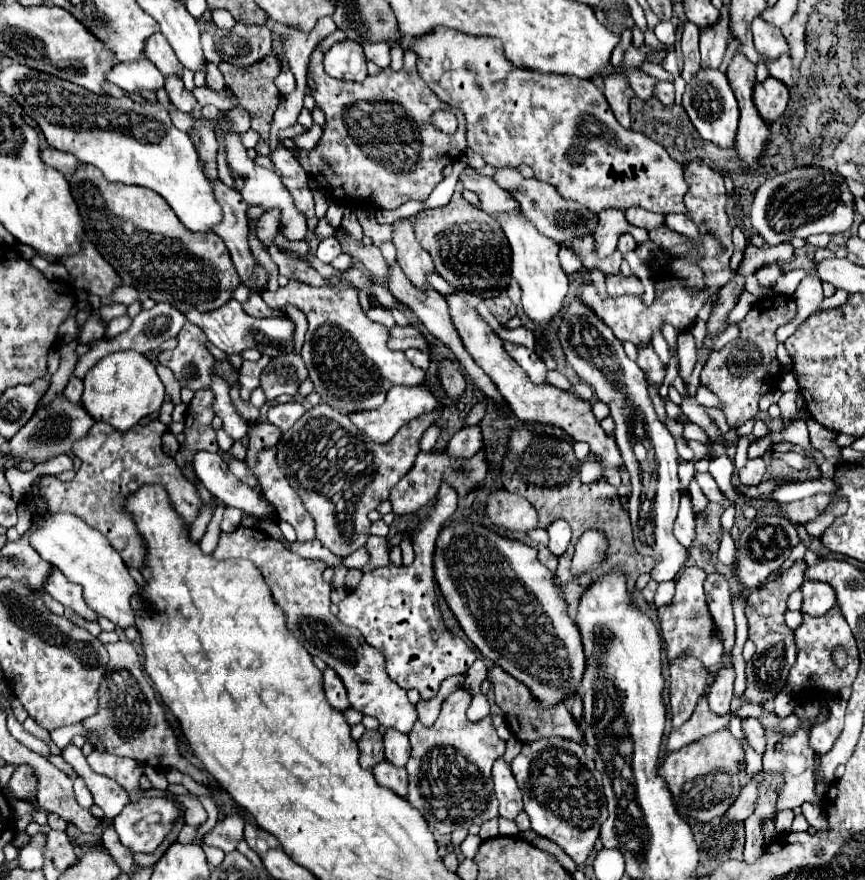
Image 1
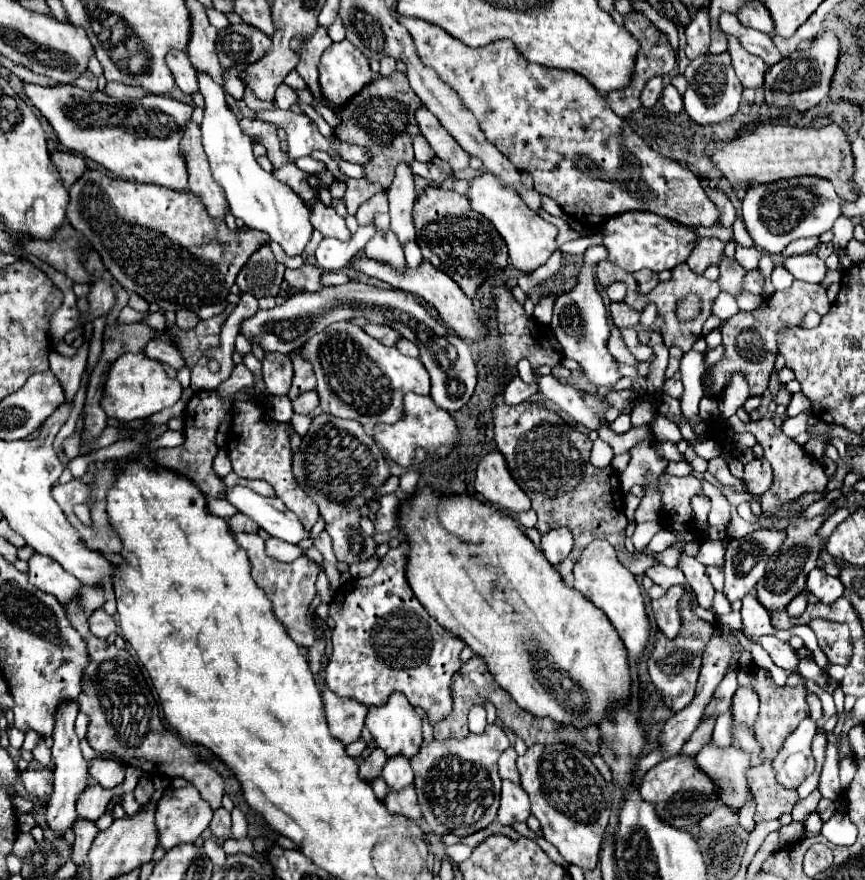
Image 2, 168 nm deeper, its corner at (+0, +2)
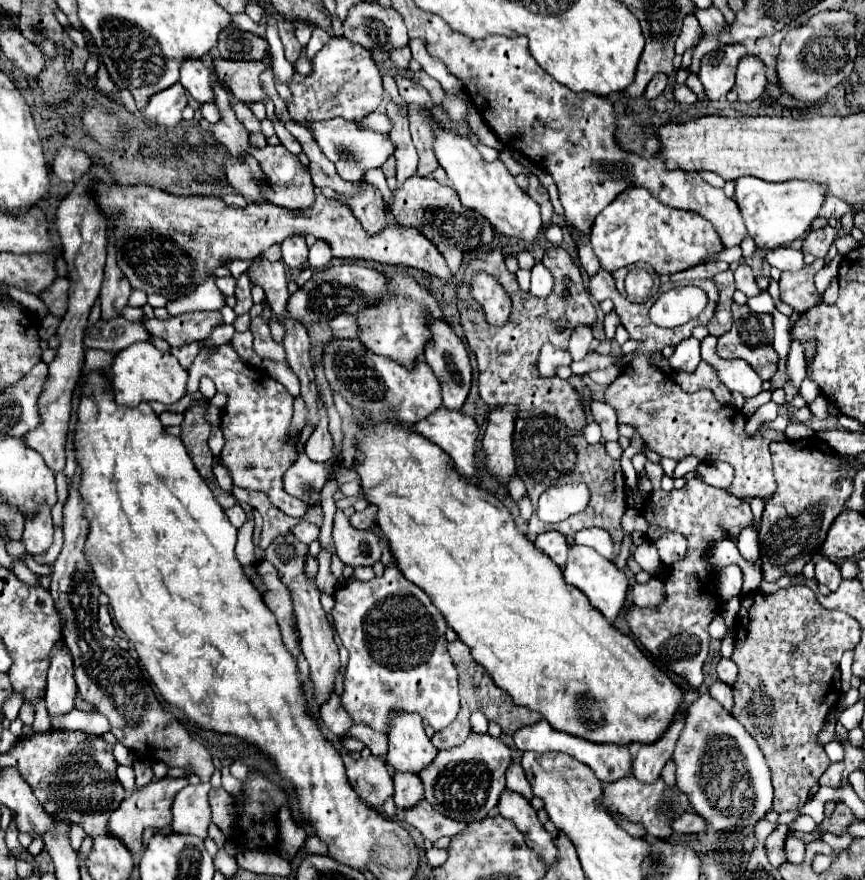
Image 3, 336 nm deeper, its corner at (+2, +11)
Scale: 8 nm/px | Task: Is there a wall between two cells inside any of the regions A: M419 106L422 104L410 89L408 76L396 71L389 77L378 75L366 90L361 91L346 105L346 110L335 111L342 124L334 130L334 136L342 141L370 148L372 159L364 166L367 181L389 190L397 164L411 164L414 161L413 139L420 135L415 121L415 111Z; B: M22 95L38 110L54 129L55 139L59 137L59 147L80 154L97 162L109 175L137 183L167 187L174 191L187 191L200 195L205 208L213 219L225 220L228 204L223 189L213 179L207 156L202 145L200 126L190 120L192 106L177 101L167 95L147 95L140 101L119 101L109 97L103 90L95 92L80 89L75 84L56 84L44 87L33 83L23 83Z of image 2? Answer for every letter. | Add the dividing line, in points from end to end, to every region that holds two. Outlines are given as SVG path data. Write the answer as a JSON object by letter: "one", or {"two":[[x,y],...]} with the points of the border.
{"A":"one","B":{"two":[[189,119],[179,144],[186,165],[188,189]]}}

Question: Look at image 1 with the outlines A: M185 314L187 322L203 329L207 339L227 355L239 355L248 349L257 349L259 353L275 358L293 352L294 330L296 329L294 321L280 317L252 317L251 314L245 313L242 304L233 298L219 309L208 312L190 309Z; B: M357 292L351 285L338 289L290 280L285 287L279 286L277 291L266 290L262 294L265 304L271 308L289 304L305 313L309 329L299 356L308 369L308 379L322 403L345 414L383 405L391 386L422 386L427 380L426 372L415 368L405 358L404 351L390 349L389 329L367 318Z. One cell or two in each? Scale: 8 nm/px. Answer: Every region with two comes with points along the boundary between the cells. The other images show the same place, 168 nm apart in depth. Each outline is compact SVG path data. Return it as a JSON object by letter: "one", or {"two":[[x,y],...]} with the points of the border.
{"A":"one","B":"one"}

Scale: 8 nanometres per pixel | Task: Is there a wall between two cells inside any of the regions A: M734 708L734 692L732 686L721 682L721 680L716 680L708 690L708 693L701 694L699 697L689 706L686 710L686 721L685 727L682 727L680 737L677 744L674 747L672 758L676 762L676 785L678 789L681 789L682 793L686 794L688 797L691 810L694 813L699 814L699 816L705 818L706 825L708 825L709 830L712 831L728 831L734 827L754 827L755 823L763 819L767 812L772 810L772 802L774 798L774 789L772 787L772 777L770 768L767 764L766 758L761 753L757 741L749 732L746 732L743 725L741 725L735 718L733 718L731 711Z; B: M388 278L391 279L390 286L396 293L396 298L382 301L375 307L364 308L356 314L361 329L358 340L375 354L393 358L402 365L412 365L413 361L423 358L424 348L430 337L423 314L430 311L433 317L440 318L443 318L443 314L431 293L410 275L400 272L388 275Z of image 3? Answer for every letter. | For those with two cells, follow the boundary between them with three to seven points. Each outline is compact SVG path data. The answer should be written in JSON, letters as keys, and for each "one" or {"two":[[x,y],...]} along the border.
{"A":{"two":[[708,692],[718,703],[729,713]]},"B":"one"}

